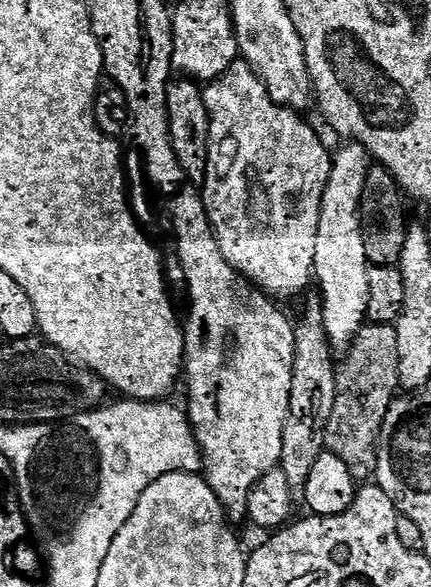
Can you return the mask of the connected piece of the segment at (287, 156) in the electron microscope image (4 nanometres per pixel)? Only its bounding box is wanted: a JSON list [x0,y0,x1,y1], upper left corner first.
[203,60,333,299]

